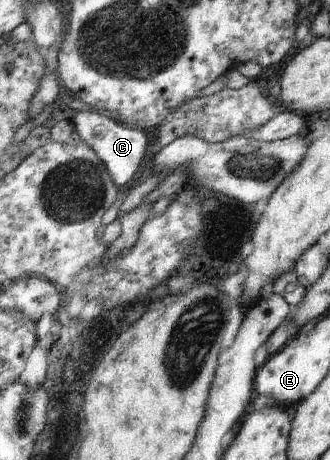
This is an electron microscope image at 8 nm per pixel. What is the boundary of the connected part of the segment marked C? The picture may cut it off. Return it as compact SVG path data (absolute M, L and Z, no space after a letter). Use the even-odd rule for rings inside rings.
M72 110L72 112L72 124L74 124L77 134L96 151L96 154L99 154L108 167L114 182L118 186L130 184L130 180L134 178L134 174L138 172L138 168L146 156L146 148L148 148L146 132L119 123L116 119L99 114L98 111Z

